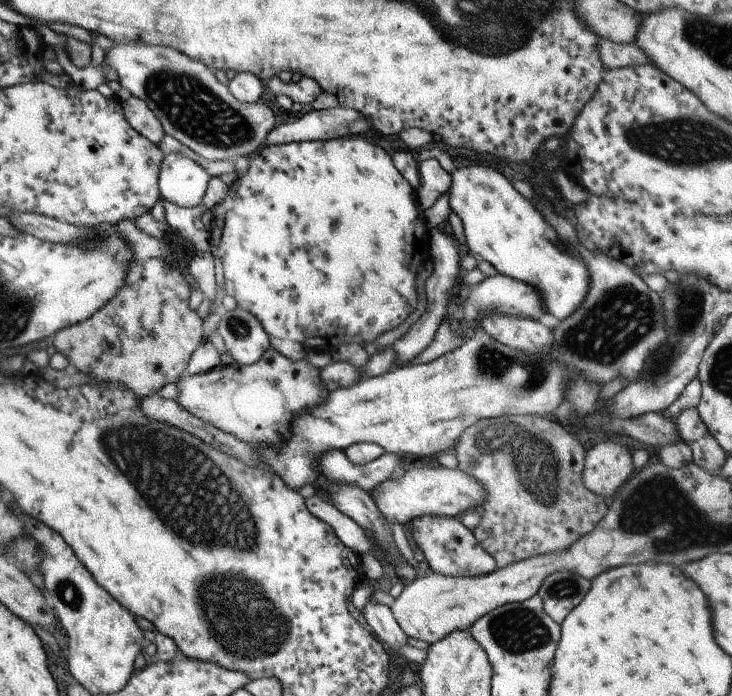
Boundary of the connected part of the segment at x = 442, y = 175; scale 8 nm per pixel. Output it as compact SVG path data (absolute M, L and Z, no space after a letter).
M434 159L418 162L417 168L419 186L415 196L416 204L422 211L430 208L441 194L445 194L451 184L451 176L449 169Z

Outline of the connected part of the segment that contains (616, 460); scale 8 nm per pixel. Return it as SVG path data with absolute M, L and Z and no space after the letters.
M599 442L584 454L581 484L609 500L634 472L631 452L617 442Z

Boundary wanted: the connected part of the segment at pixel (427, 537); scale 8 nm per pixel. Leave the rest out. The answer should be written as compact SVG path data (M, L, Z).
M417 516L411 518L411 539L423 553L425 570L442 576L481 576L496 570L495 562L475 541L472 532L455 518L445 516Z

